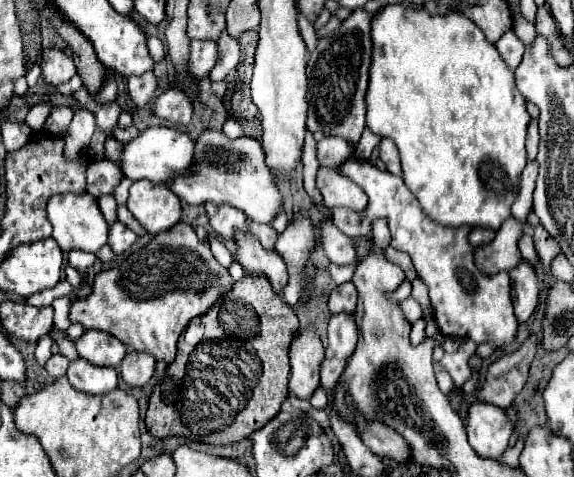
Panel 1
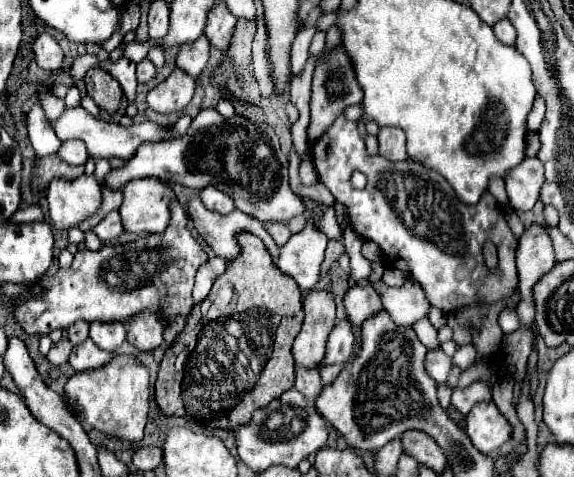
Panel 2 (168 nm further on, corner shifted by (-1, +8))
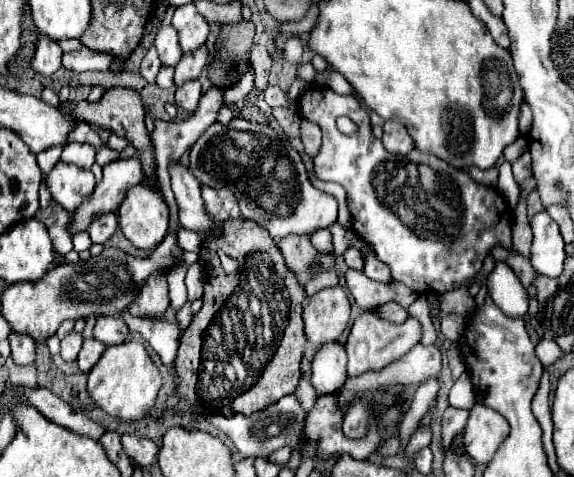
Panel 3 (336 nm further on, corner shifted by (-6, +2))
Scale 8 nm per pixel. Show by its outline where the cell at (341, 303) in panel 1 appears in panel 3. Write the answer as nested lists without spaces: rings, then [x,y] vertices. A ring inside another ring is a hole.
[[[387,302],[381,304],[377,308],[373,308],[373,312],[381,318],[381,320],[389,320],[393,324],[403,324],[407,320],[407,310],[403,306],[399,306],[397,302]]]

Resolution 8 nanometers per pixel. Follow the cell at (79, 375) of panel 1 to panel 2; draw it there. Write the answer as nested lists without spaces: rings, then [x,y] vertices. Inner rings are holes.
[[[90,338],[76,344],[72,348],[72,354],[70,354],[70,364],[76,372],[82,372],[82,370],[92,370],[92,368],[100,368],[104,364],[110,362],[110,352],[102,352]]]

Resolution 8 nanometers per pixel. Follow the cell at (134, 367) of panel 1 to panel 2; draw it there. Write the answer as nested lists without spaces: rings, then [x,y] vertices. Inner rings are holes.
[[[142,312],[142,316],[134,316],[134,320],[126,324],[126,330],[128,342],[138,348],[152,350],[162,344],[164,324],[162,320],[158,320],[158,316],[154,316],[154,312]]]

